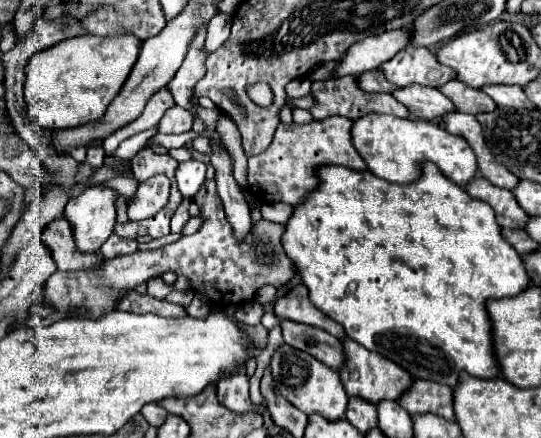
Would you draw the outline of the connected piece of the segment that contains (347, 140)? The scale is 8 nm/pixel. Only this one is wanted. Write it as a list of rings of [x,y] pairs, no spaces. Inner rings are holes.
[[[329,116],[325,120],[313,120],[309,124],[279,124],[269,144],[267,152],[249,158],[249,172],[247,172],[247,186],[249,192],[259,202],[285,202],[285,204],[299,204],[309,190],[317,186],[317,178],[313,176],[317,166],[325,164],[339,164],[353,170],[365,170],[363,158],[355,152],[351,144],[351,120],[345,116]]]

